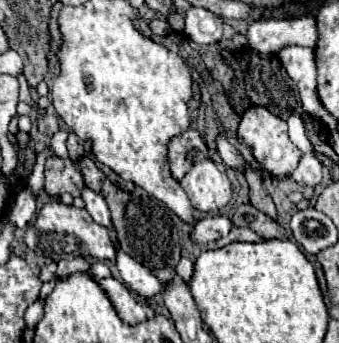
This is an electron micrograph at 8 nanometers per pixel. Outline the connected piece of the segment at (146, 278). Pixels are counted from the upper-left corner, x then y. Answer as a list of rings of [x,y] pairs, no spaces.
[[[112,237],[112,243],[116,247],[116,269],[124,281],[124,285],[142,295],[142,297],[154,297],[156,293],[162,291],[162,283],[156,279],[156,275],[144,267],[142,263],[138,263],[136,259],[132,259],[128,253],[124,253],[116,241],[116,237]]]

